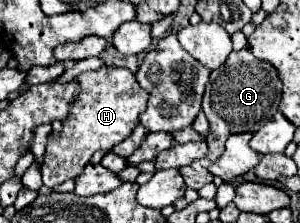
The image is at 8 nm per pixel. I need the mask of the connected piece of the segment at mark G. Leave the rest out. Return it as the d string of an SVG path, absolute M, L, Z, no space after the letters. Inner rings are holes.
M250 49L232 51L224 67L218 67L210 73L210 81L202 101L202 111L210 123L210 131L206 135L208 165L214 163L224 153L224 143L228 135L258 131L268 119L272 119L272 115L278 111L282 87L283 84L276 69L270 63L256 59L250 53Z

